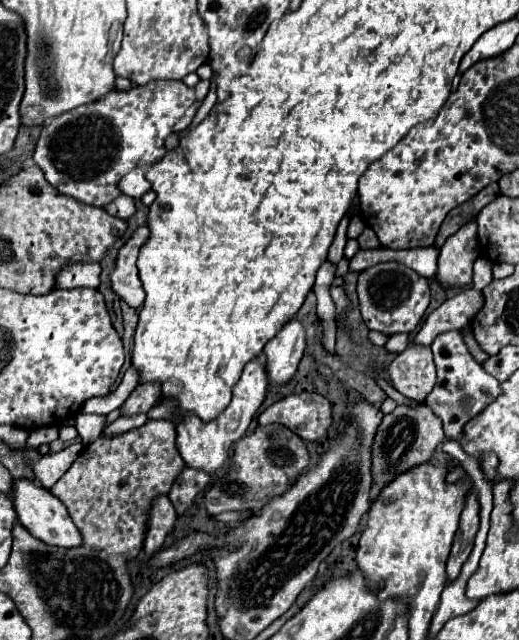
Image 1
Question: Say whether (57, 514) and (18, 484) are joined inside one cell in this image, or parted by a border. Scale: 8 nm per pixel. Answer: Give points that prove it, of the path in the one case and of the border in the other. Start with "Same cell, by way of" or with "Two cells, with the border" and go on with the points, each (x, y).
Same cell, by way of (57, 508)

